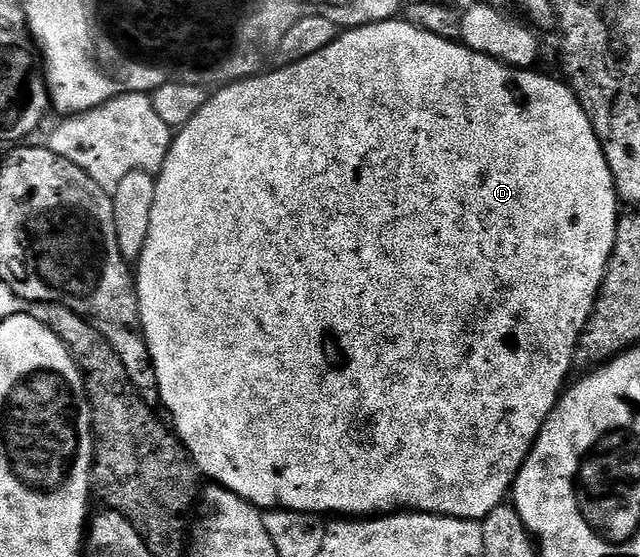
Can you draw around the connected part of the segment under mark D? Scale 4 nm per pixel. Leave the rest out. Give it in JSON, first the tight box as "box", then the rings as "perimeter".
{"box":[136,19,620,522],"perimeter":[[[378,19],[372,25],[347,28],[335,41],[328,43],[324,51],[316,51],[316,55],[308,55],[308,59],[292,61],[278,68],[282,69],[263,72],[245,81],[229,82],[215,92],[218,93],[215,97],[214,94],[207,96],[204,107],[200,107],[200,111],[192,115],[187,125],[181,126],[173,134],[168,159],[161,173],[157,174],[156,203],[152,203],[148,243],[144,243],[144,251],[136,262],[136,288],[142,330],[156,367],[161,408],[170,412],[172,428],[190,452],[199,474],[203,478],[210,477],[206,479],[213,484],[223,485],[260,510],[287,509],[319,515],[334,513],[330,515],[342,519],[365,519],[395,511],[413,511],[482,522],[496,506],[507,500],[520,467],[534,446],[534,440],[538,438],[554,404],[564,392],[570,364],[573,366],[576,361],[578,336],[586,330],[587,323],[594,315],[594,304],[598,302],[598,292],[606,274],[608,259],[614,250],[620,220],[620,195],[614,189],[612,171],[608,171],[608,163],[592,131],[592,123],[588,123],[584,107],[580,107],[576,95],[565,80],[557,76],[545,77],[534,69],[513,69],[511,65],[472,51],[457,41],[445,41],[436,35],[428,35],[428,31],[412,27],[405,19]]]}

